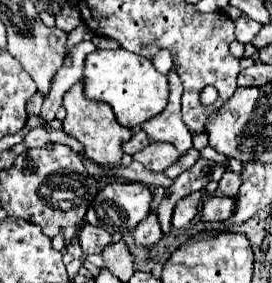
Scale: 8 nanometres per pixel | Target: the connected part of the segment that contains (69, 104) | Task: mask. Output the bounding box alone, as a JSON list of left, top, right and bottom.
[62,81,132,165]

